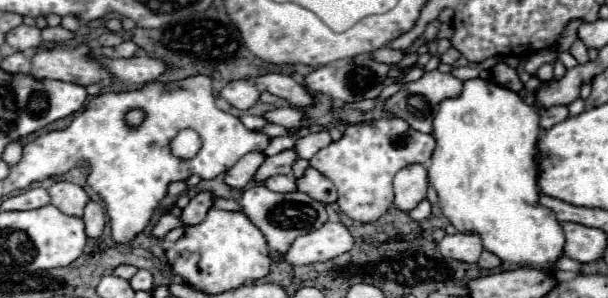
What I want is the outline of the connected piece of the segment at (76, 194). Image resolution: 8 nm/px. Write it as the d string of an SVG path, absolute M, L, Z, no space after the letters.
M56 181L48 189L48 193L50 193L52 205L56 205L62 213L74 215L74 217L80 217L84 213L84 207L90 199L80 185L70 181Z

